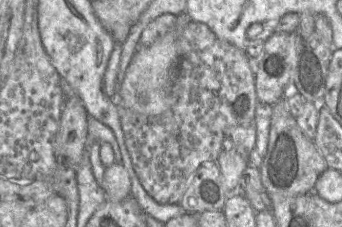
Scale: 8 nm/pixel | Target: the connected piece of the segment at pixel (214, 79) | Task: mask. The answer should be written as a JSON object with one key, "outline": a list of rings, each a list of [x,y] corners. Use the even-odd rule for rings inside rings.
{"outline":[[[191,21],[184,28],[182,34],[177,39],[177,54],[178,54],[178,71],[177,78],[172,87],[172,96],[174,98],[174,105],[166,112],[155,117],[147,117],[125,108],[118,104],[119,116],[122,130],[125,138],[125,145],[132,160],[133,169],[139,179],[140,184],[147,192],[147,194],[157,203],[162,205],[178,204],[180,203],[186,187],[196,170],[203,164],[216,162],[220,153],[222,143],[227,134],[236,126],[242,124],[253,124],[255,118],[255,111],[257,105],[257,95],[255,88],[255,75],[250,65],[245,50],[239,49],[229,42],[217,37],[207,25],[201,22]]]}

